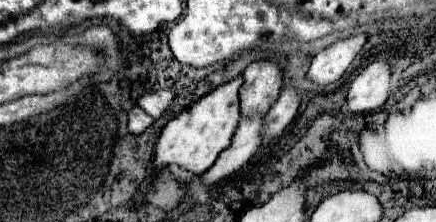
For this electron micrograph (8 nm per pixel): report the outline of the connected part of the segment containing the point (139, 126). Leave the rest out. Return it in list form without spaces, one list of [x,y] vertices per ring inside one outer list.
[[[133,106],[129,112],[129,130],[131,134],[143,134],[149,126],[153,126],[155,120],[139,106]]]

